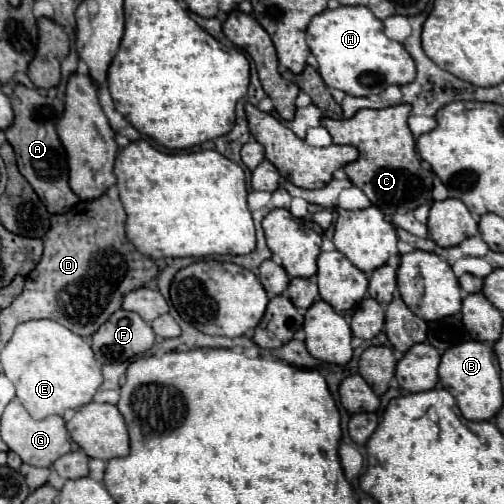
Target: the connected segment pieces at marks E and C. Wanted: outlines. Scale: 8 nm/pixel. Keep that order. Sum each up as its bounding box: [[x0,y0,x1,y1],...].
[[1,320,103,420],[321,104,433,214]]

